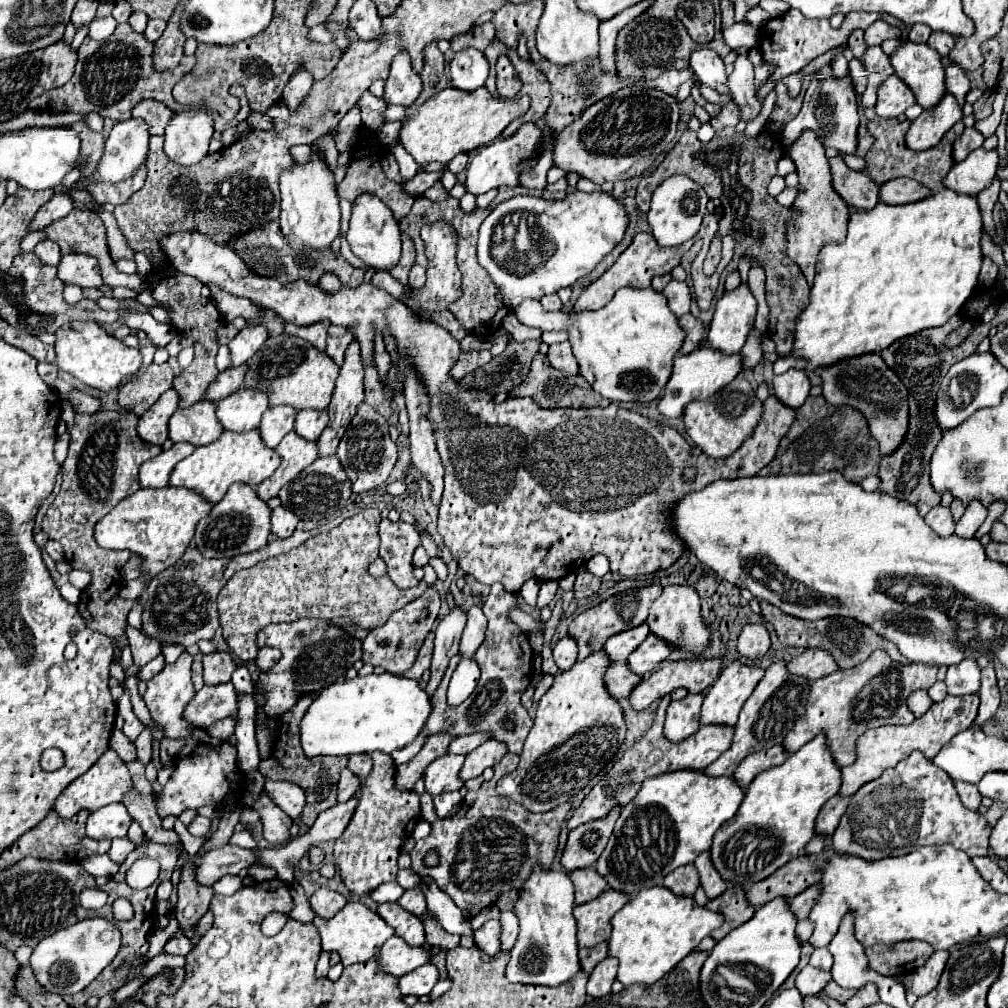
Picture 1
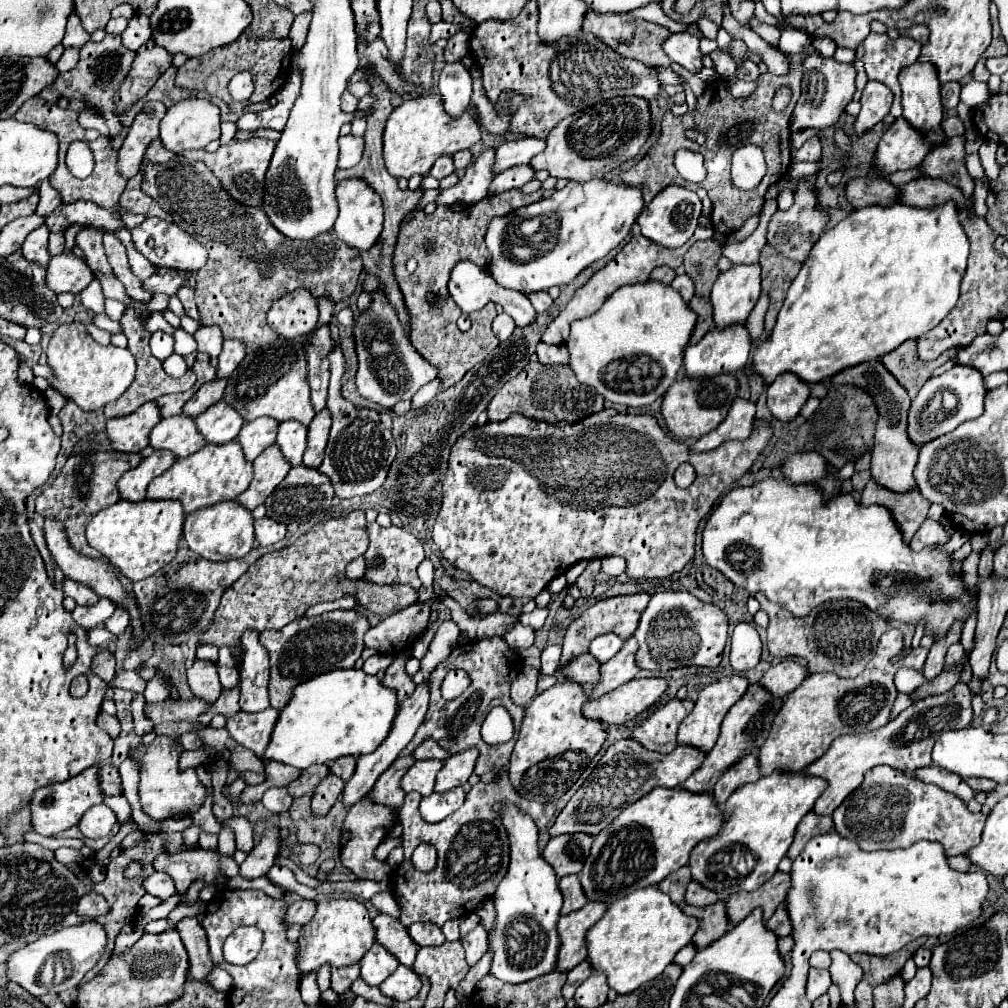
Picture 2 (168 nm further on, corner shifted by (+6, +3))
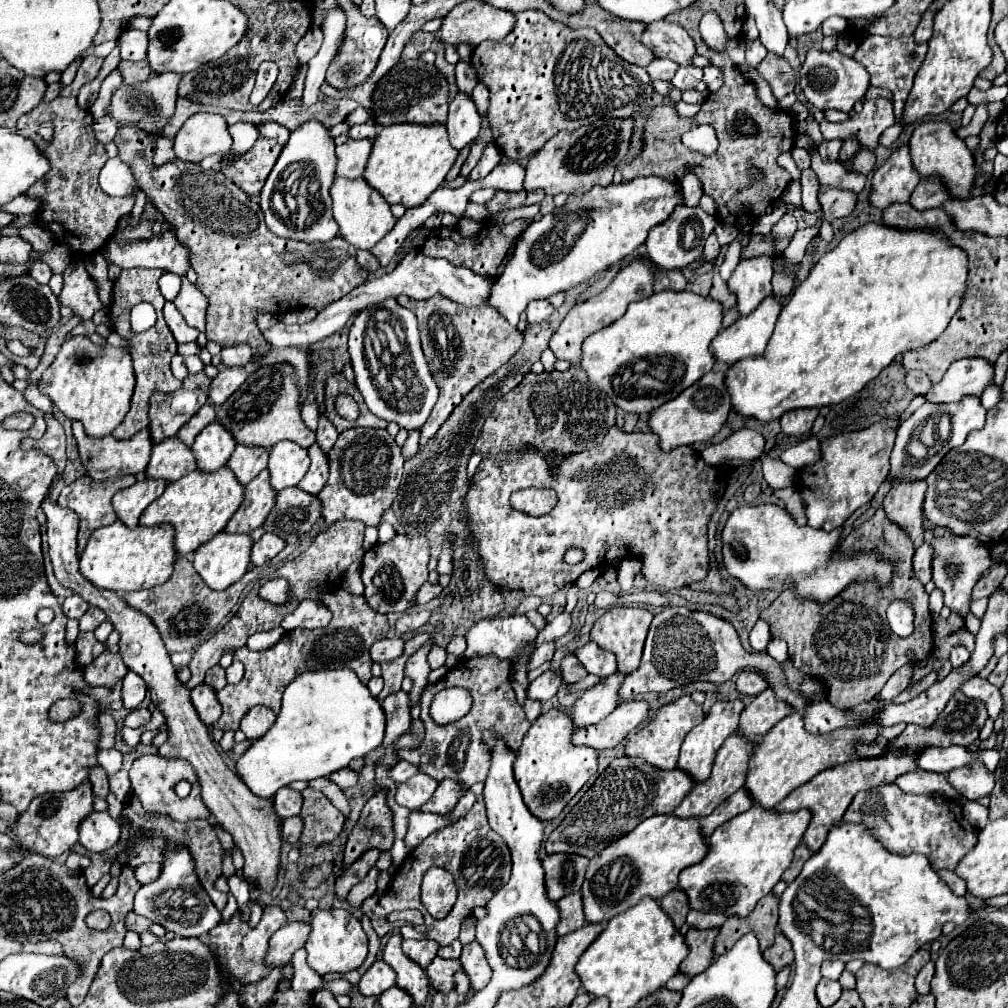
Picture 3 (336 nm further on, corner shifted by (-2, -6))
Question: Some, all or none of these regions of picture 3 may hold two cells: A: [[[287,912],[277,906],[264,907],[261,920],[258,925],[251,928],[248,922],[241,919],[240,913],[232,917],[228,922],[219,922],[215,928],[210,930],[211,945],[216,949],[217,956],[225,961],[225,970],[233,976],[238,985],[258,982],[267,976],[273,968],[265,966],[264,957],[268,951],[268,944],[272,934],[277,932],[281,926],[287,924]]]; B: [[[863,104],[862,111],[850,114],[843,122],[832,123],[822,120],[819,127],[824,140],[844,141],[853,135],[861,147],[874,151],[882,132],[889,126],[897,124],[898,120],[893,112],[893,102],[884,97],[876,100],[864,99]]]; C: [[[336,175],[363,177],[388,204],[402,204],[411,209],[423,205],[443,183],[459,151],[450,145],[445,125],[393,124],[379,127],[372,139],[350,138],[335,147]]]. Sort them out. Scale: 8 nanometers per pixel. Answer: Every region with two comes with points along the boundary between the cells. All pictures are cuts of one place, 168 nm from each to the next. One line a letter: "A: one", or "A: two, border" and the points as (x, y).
A: one
B: one
C: two, border (372, 139), (371, 149), (368, 152), (362, 176)

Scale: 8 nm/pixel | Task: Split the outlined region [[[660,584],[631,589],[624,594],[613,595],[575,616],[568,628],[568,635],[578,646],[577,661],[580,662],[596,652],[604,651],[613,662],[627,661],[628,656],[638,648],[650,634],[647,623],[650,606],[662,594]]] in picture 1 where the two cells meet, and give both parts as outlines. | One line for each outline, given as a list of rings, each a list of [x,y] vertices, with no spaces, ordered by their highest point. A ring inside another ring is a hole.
[[[652,583],[648,587],[631,589],[624,594],[613,595],[611,598],[603,600],[598,606],[593,606],[576,615],[569,625],[567,636],[575,640],[575,644],[578,646],[577,661],[580,662],[588,658],[588,656],[601,651],[610,636],[647,623],[650,606],[659,598],[662,591],[663,588],[659,583]]]
[[[648,623],[641,624],[637,628],[630,628],[624,632],[610,636],[606,640],[602,651],[606,653],[607,659],[613,662],[627,661],[628,656],[638,648],[644,639],[650,634]]]

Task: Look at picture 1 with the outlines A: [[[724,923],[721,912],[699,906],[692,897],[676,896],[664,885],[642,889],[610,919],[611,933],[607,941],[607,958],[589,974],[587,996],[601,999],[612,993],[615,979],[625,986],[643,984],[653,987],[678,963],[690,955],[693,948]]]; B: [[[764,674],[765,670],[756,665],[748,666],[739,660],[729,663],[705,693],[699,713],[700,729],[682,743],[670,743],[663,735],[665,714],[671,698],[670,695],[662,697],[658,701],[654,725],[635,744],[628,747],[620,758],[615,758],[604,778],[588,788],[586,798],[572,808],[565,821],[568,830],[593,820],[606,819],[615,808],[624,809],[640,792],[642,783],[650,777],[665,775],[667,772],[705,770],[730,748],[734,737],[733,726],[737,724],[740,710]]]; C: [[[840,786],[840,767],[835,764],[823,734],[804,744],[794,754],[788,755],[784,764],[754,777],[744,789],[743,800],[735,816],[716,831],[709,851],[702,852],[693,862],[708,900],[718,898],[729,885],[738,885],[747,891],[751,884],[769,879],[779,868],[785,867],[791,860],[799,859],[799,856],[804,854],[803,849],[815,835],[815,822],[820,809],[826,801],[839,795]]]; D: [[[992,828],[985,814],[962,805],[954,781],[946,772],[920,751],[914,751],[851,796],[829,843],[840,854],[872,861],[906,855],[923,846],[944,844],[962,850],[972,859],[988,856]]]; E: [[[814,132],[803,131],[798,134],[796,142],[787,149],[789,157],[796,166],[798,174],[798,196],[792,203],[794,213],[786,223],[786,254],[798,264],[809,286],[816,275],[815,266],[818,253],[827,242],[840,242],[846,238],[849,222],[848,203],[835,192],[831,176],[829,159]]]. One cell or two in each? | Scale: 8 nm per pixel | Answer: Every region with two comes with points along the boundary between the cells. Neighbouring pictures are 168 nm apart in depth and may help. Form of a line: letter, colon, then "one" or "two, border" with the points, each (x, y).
A: two, border (607, 957), (610, 956), (618, 960), (617, 978)
B: two, border (700, 727), (710, 724), (732, 727)
C: two, border (709, 851), (710, 863), (713, 868), (729, 884)
D: one
E: one

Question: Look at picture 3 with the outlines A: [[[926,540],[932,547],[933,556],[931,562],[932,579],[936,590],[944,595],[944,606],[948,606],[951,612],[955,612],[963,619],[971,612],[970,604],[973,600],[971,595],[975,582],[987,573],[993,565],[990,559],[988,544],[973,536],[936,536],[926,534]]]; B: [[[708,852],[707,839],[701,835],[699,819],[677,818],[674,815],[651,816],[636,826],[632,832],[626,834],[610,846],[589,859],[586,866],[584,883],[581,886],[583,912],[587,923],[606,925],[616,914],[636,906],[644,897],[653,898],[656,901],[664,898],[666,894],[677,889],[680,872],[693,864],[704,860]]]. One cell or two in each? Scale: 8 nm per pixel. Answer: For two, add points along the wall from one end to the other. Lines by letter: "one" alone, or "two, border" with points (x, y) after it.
A: one
B: one

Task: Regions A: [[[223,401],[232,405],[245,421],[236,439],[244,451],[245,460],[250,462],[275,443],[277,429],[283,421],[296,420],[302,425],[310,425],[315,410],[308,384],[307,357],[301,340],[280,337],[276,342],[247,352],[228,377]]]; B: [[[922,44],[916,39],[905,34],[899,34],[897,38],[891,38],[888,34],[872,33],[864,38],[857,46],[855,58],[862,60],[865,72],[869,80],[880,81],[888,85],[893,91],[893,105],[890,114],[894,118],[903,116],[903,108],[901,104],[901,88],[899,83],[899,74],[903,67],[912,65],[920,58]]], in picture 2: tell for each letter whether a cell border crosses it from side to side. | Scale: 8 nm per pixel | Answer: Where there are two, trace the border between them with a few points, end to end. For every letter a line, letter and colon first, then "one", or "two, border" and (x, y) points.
A: two, border (245, 422), (265, 415), (280, 422)
B: one

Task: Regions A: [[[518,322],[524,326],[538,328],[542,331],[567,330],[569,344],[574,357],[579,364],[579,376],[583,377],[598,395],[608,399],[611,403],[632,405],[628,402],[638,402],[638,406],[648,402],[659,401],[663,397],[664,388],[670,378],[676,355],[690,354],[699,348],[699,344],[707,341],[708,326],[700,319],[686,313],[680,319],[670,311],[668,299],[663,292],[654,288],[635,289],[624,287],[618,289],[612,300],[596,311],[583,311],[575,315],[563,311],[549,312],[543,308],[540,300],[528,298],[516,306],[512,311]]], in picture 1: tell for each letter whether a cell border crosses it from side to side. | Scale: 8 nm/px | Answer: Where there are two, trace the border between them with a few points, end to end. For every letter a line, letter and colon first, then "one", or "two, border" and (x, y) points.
A: two, border (679, 319), (678, 323), (686, 333), (679, 348), (679, 353)

